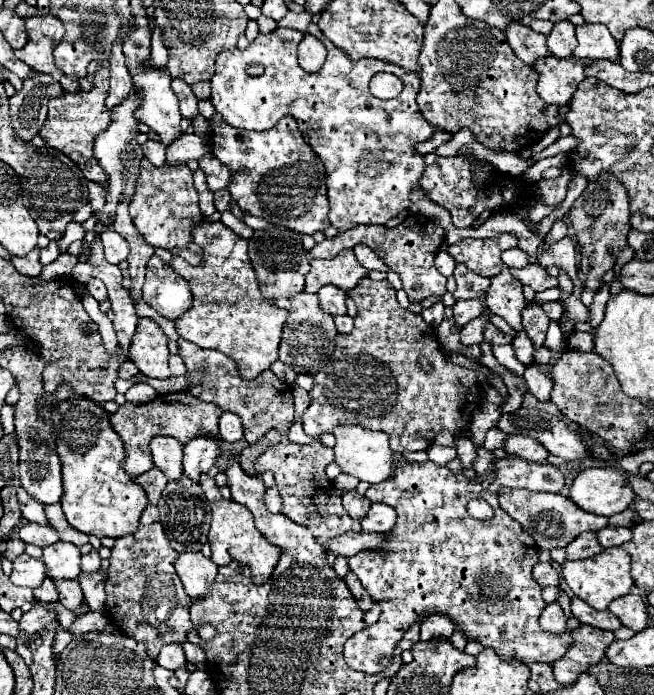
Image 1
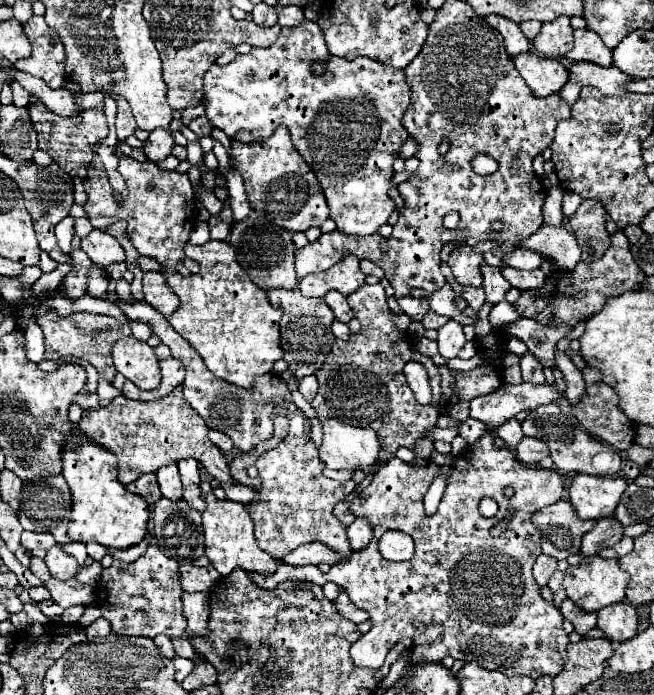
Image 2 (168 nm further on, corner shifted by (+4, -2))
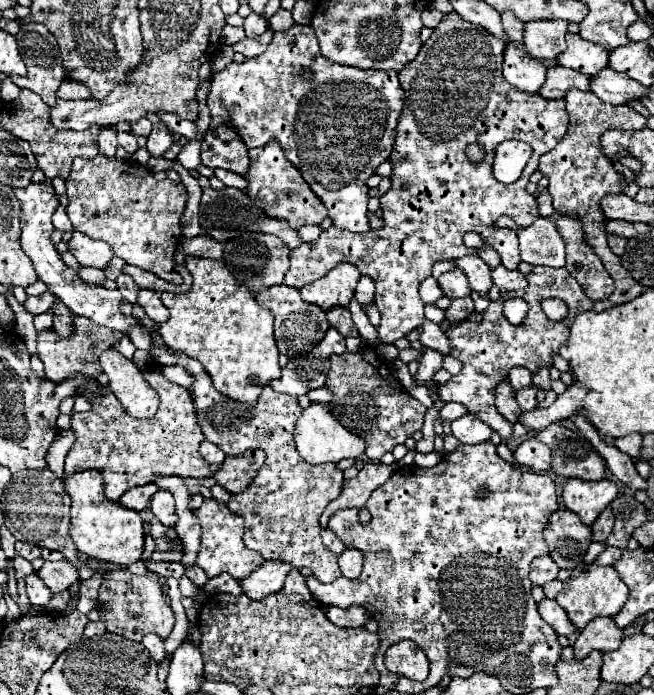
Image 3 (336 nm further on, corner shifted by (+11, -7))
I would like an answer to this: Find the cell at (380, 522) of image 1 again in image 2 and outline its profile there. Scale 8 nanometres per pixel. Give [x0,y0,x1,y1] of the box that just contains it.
[347,519,371,551]

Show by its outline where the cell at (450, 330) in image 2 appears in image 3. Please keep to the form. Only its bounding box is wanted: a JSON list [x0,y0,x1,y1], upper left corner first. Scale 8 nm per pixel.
[414,348,444,386]

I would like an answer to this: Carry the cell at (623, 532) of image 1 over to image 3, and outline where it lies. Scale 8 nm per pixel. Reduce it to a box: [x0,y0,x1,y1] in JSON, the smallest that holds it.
[596,548,622,566]

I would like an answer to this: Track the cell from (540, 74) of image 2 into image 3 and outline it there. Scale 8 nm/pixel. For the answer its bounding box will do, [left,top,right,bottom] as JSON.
[504,42,546,92]

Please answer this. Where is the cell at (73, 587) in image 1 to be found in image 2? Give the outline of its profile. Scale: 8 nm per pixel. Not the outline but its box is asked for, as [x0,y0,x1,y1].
[31,557,49,581]

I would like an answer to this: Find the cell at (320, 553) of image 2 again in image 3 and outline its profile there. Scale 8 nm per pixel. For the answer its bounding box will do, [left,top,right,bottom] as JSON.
[240,560,292,600]

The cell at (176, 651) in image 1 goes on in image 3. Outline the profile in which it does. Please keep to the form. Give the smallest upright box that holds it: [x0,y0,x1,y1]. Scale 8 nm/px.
[142,634,166,662]

